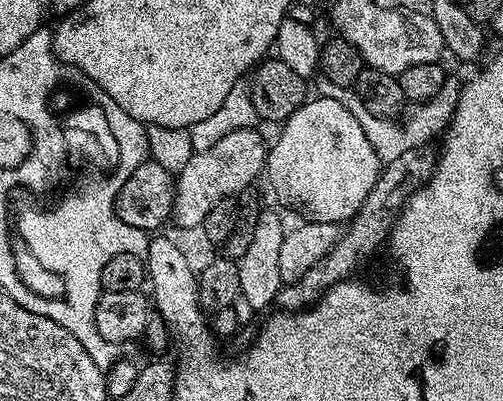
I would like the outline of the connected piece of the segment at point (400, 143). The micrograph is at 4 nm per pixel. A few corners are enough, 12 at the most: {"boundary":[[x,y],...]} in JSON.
{"boundary":[[319,80],[323,98],[358,121],[381,164],[427,146],[447,128],[437,100],[400,125],[368,112],[355,90]]}

